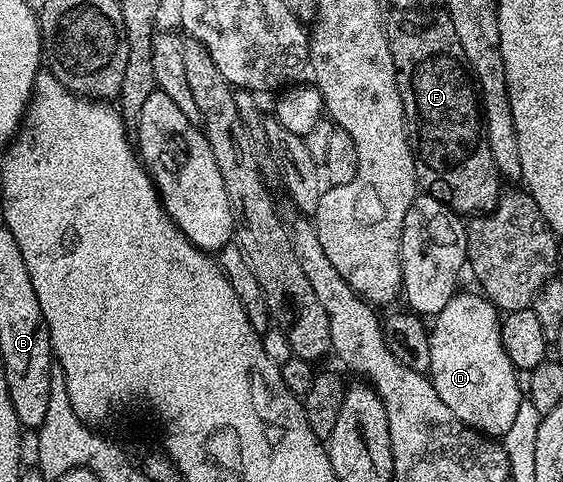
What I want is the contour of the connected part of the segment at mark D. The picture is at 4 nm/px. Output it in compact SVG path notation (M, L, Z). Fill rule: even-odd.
M460 291L447 303L445 310L441 310L438 316L434 317L429 328L429 379L437 390L437 398L441 398L441 402L445 402L449 410L453 410L461 423L477 429L485 436L503 438L516 419L518 406L525 400L525 396L521 391L520 373L513 366L513 362L509 362L505 346L501 346L501 313L486 296L475 292Z

